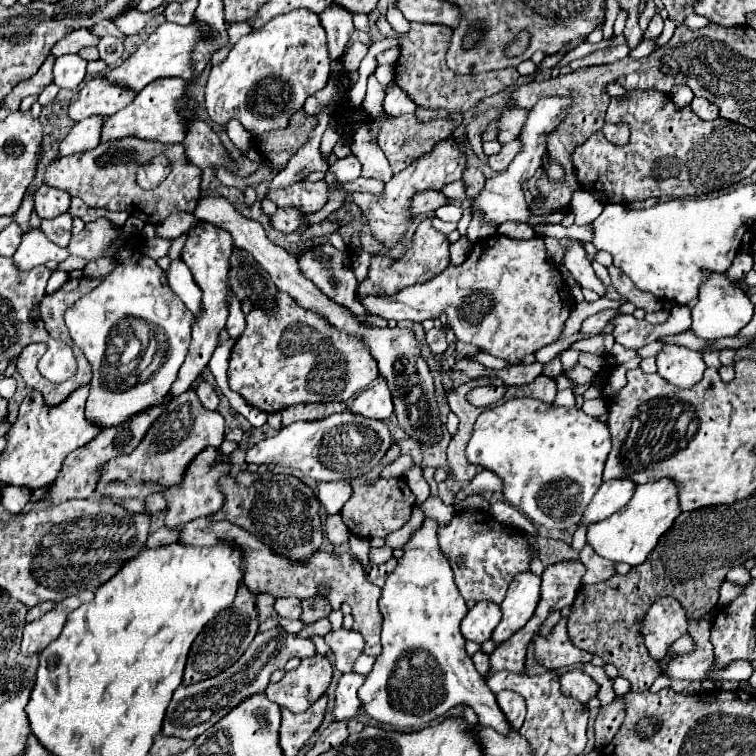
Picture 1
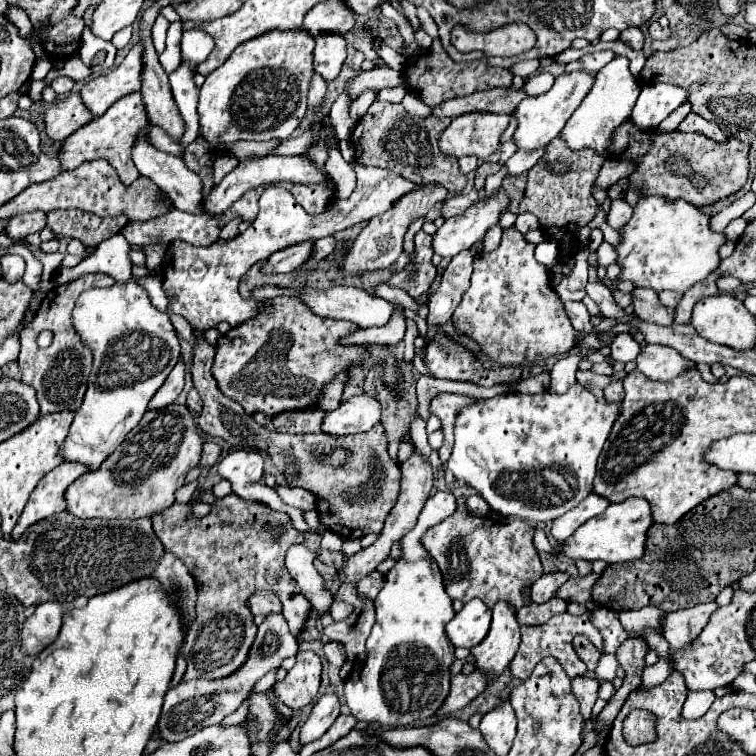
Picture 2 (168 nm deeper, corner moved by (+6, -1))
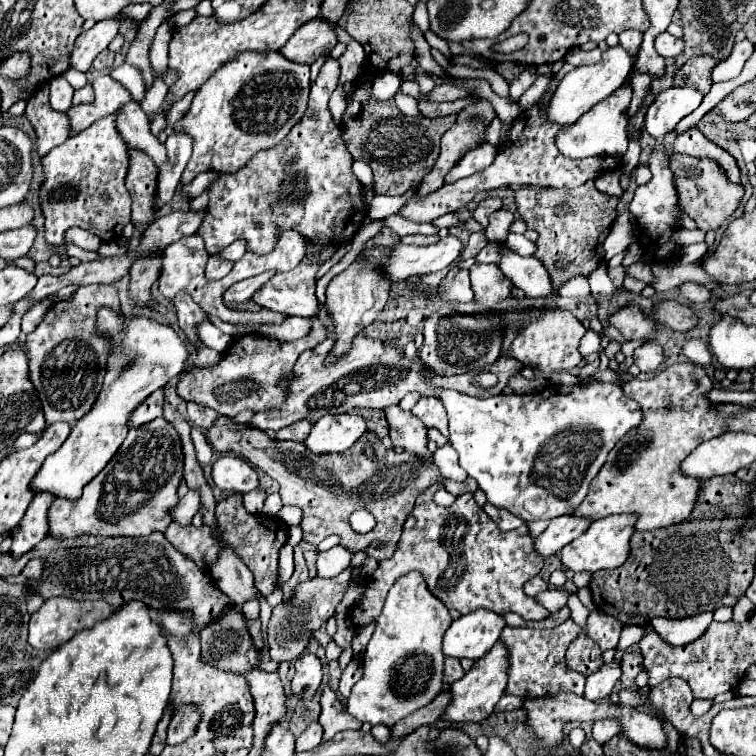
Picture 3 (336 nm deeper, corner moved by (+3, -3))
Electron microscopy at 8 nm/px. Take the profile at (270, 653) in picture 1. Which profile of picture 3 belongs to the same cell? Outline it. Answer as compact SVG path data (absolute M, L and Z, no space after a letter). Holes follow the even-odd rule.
M191 705L179 707L179 711L175 711L171 717L169 731L167 731L167 743L179 745L187 741L195 733L197 725L199 725L199 709Z

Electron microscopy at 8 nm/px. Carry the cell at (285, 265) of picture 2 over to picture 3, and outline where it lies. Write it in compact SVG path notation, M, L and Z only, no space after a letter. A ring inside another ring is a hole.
M267 271L267 273L261 273L261 275L257 275L257 277L251 277L251 279L245 279L245 281L239 281L239 283L235 283L235 285L231 285L231 287L225 291L223 301L225 301L227 305L245 303L247 299L253 297L253 293L255 293L259 287L263 287L263 281L271 279L275 273L277 273L277 271Z

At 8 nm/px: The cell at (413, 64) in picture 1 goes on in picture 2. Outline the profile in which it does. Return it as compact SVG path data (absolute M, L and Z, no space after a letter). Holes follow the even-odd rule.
M434 39L432 49L426 51L422 57L408 59L408 65L404 69L404 77L408 77L408 85L412 85L412 93L416 93L428 107L436 107L448 99L472 95L476 91L486 91L494 87L510 87L512 85L512 73L508 69L494 69L488 63L454 63L448 53L442 49L440 41Z

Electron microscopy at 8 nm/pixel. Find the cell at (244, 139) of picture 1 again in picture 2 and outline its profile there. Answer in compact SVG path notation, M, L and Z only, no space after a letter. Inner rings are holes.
M220 153L220 155L216 155L216 159L214 159L214 173L212 173L212 181L214 181L214 185L218 185L220 181L222 181L222 177L226 175L226 173L230 173L234 167L238 165L238 159L232 155L232 153Z

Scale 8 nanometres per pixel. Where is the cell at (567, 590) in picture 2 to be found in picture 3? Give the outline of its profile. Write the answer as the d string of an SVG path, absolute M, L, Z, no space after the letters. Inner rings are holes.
M547 589L547 591L543 591L543 593L539 593L535 599L549 611L549 613L555 613L555 611L559 611L561 607L565 607L567 605L567 599L569 599L569 591L565 591L565 589Z

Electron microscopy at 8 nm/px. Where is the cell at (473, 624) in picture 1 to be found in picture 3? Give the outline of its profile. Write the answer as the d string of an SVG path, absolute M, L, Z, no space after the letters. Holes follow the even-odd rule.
M473 611L451 623L443 637L443 653L455 659L479 659L499 639L505 619L491 611Z

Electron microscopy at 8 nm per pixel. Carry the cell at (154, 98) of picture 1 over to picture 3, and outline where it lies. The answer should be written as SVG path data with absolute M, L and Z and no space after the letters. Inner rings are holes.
M107 115L95 121L43 157L47 175L41 185L45 239L55 247L63 243L63 233L75 225L95 233L101 241L119 241L123 227L131 221L131 197L125 189L129 149L115 127L115 119L117 115Z

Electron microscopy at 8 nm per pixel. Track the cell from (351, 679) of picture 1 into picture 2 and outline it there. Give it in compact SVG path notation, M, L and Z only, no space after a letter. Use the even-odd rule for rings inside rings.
M322 695L312 711L310 711L310 717L306 719L306 723L302 725L300 729L300 743L306 745L306 743L312 743L316 739L320 739L326 731L328 731L328 725L332 725L332 721L340 715L340 701L336 695Z

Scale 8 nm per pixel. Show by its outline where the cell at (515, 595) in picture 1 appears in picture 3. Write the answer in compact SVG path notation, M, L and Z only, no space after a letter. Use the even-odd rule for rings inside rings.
M499 639L487 655L483 655L481 659L477 659L473 663L473 667L465 673L463 679L459 679L457 683L451 685L453 701L445 709L443 719L449 719L449 721L481 721L487 715L491 715L497 701L503 697L503 691L507 687L507 665L509 665L507 647L503 647L503 639Z

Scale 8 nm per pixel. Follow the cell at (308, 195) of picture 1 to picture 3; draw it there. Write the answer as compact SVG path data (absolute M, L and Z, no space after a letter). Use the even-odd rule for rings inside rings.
M327 57L325 65L321 67L319 77L311 85L309 107L303 119L291 129L291 133L277 147L257 153L243 169L235 173L225 173L223 177L219 177L219 181L215 181L208 187L209 213L197 231L197 235L201 235L205 241L207 253L219 253L241 237L247 241L247 249L257 251L257 253L267 253L275 245L279 227L295 229L303 237L307 237L311 241L307 253L313 253L319 249L319 245L327 241L335 241L335 243L347 241L357 233L357 229L361 229L363 217L367 215L367 207L361 199L361 183L351 171L353 157L341 143L339 139L341 129L333 121L327 107L327 101L331 93L337 89L337 83L339 83L339 63Z

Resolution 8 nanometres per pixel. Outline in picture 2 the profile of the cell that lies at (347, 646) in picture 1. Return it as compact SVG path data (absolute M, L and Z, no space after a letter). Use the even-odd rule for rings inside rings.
M330 641L324 645L324 651L326 651L326 657L328 661L334 665L334 667L340 667L344 663L344 647L336 641Z

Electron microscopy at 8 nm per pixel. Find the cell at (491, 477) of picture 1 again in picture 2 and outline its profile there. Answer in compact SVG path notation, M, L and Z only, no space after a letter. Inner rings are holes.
M450 491L432 493L416 527L402 539L402 559L388 571L386 585L374 601L376 623L366 641L366 651L354 663L344 685L344 701L356 721L376 721L386 727L410 725L432 717L448 695L450 665L456 657L444 627L454 617L454 609L452 599L444 593L440 569L424 553L420 537L454 511L456 501Z

